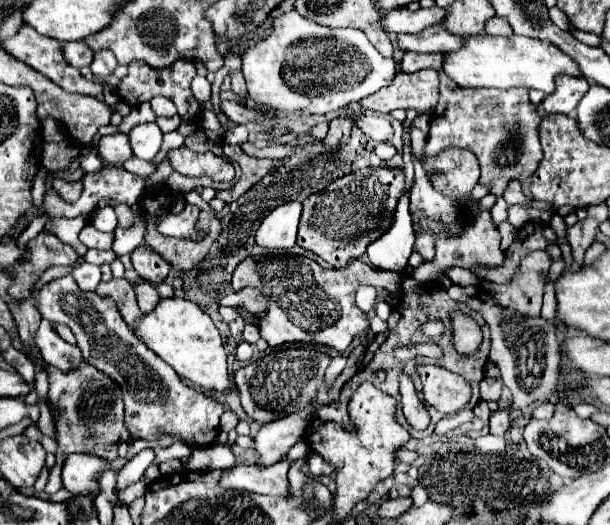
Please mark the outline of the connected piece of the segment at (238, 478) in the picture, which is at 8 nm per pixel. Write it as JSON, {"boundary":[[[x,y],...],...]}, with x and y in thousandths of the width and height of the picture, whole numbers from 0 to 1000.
{"boundary":[[[489,840],[469,867],[466,878],[456,878],[446,890],[423,890],[423,886],[390,886],[367,893],[361,905],[364,931],[390,931],[430,943],[472,943],[472,912],[469,901],[482,874],[475,867],[502,867],[505,848]]]}

